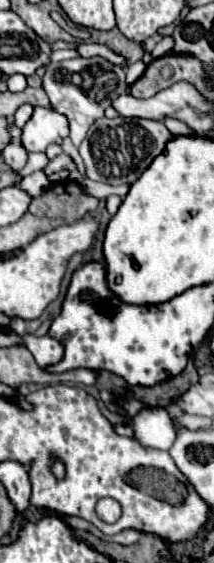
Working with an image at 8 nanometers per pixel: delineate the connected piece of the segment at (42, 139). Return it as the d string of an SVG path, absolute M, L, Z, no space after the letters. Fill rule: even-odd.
M34 107L32 117L22 127L22 145L28 151L46 151L50 143L62 143L68 137L68 119L54 107Z

